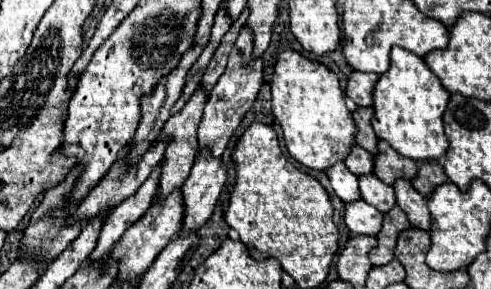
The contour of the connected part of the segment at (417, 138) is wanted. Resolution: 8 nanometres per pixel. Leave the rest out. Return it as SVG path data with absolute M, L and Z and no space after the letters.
M394 46L390 70L380 76L374 88L374 132L406 158L420 162L438 160L448 150L442 122L448 102L450 94L428 70L426 62L416 54Z

